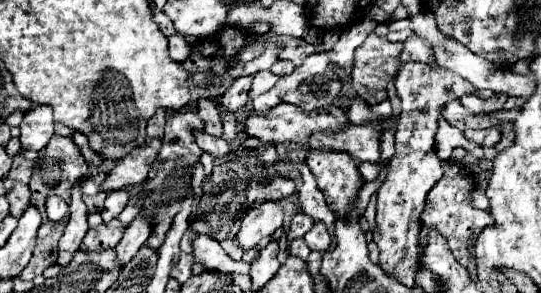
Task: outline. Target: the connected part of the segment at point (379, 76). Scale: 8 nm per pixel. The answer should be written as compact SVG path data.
M371 33L355 51L353 83L367 87L371 93L385 93L387 83L391 83L401 69L401 53L403 43L393 43L387 37Z

